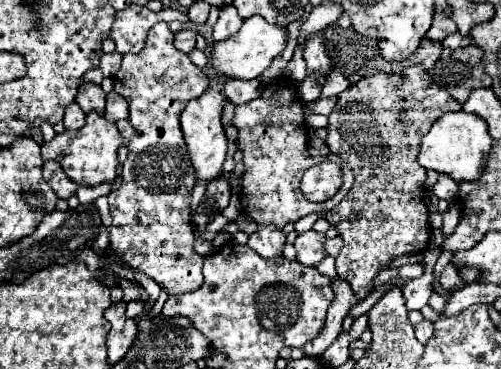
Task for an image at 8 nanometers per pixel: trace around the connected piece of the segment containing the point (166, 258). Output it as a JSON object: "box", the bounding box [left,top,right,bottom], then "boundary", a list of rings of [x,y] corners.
{"box":[109,23,209,295],"boundary":[[[155,23],[149,31],[147,43],[137,55],[123,55],[121,69],[113,77],[115,91],[123,95],[129,103],[129,119],[135,127],[135,135],[129,141],[129,157],[121,165],[123,183],[119,189],[109,193],[109,207],[113,215],[111,227],[111,247],[115,253],[129,263],[133,269],[141,269],[151,279],[155,279],[161,287],[167,289],[169,295],[193,291],[203,283],[203,255],[195,253],[195,233],[193,227],[187,225],[189,217],[189,201],[191,189],[195,185],[195,173],[187,157],[187,147],[179,129],[179,115],[191,99],[203,95],[209,87],[209,79],[203,69],[191,63],[189,55],[177,51],[173,47],[173,33],[167,23]]]}

